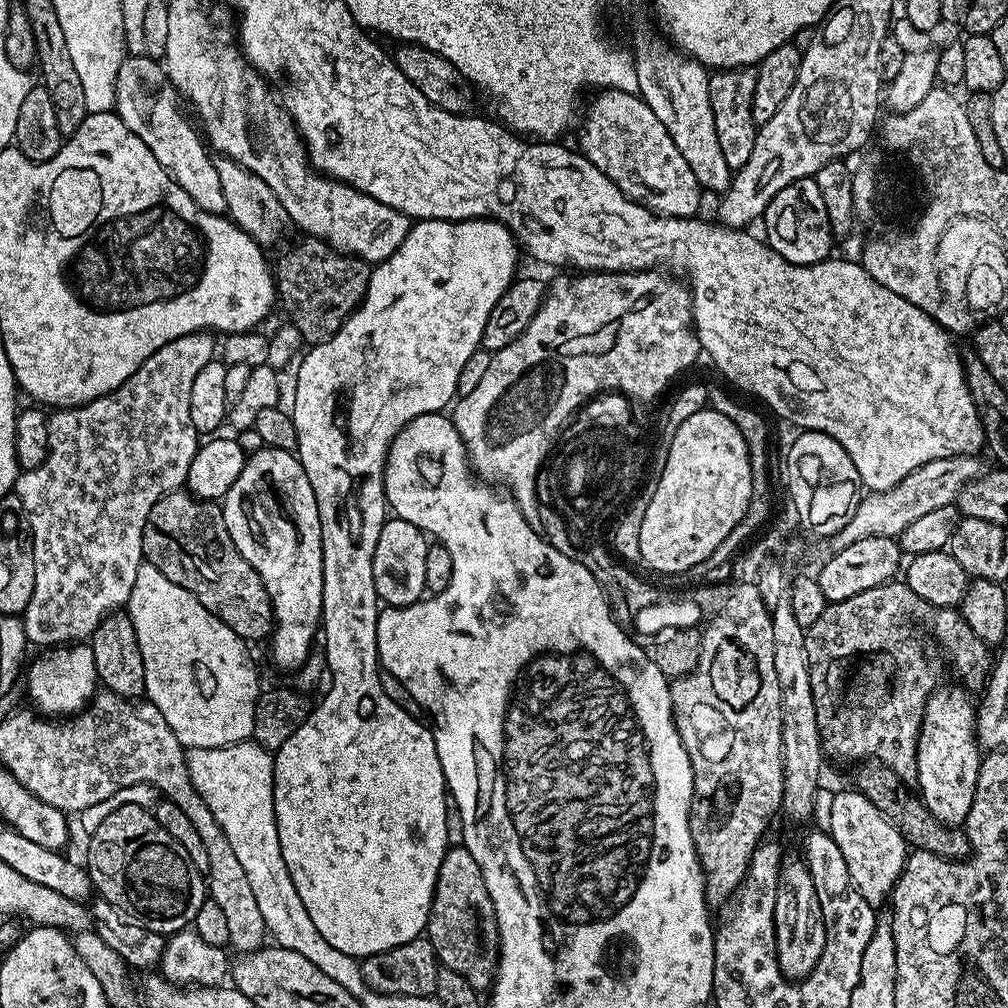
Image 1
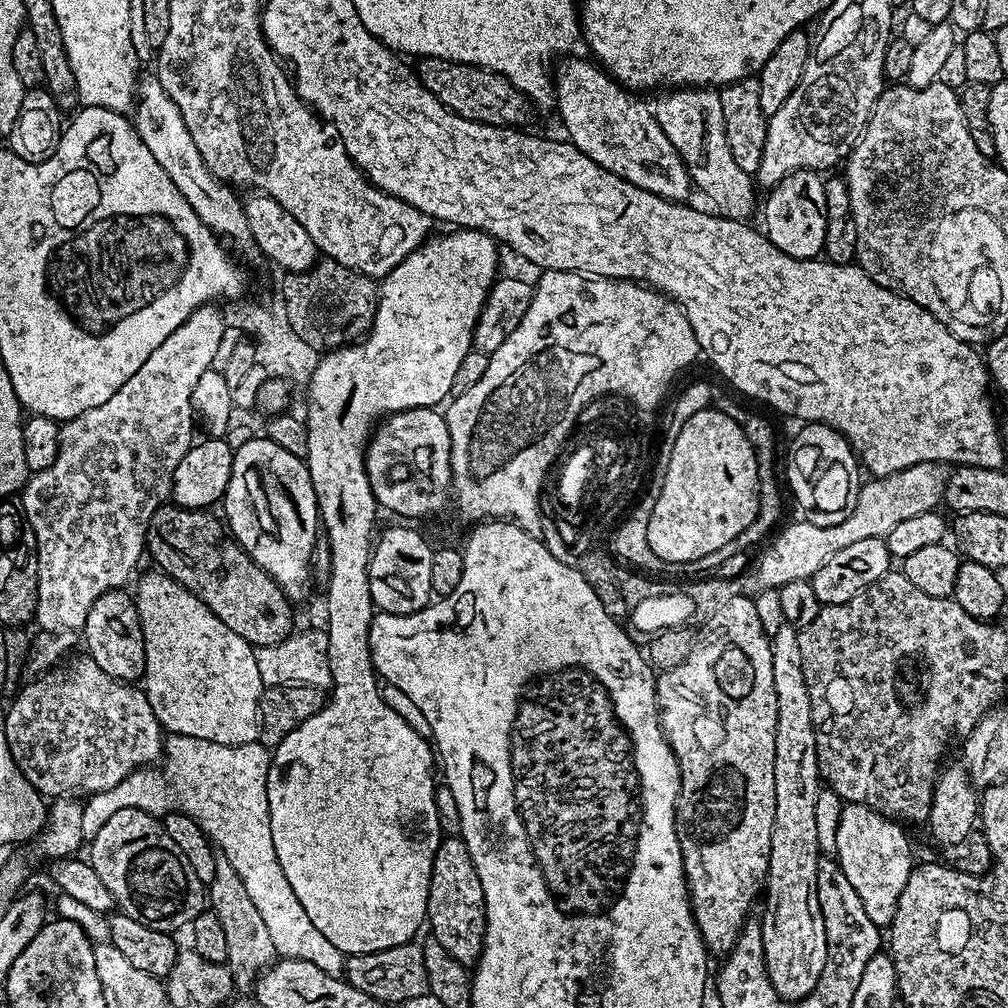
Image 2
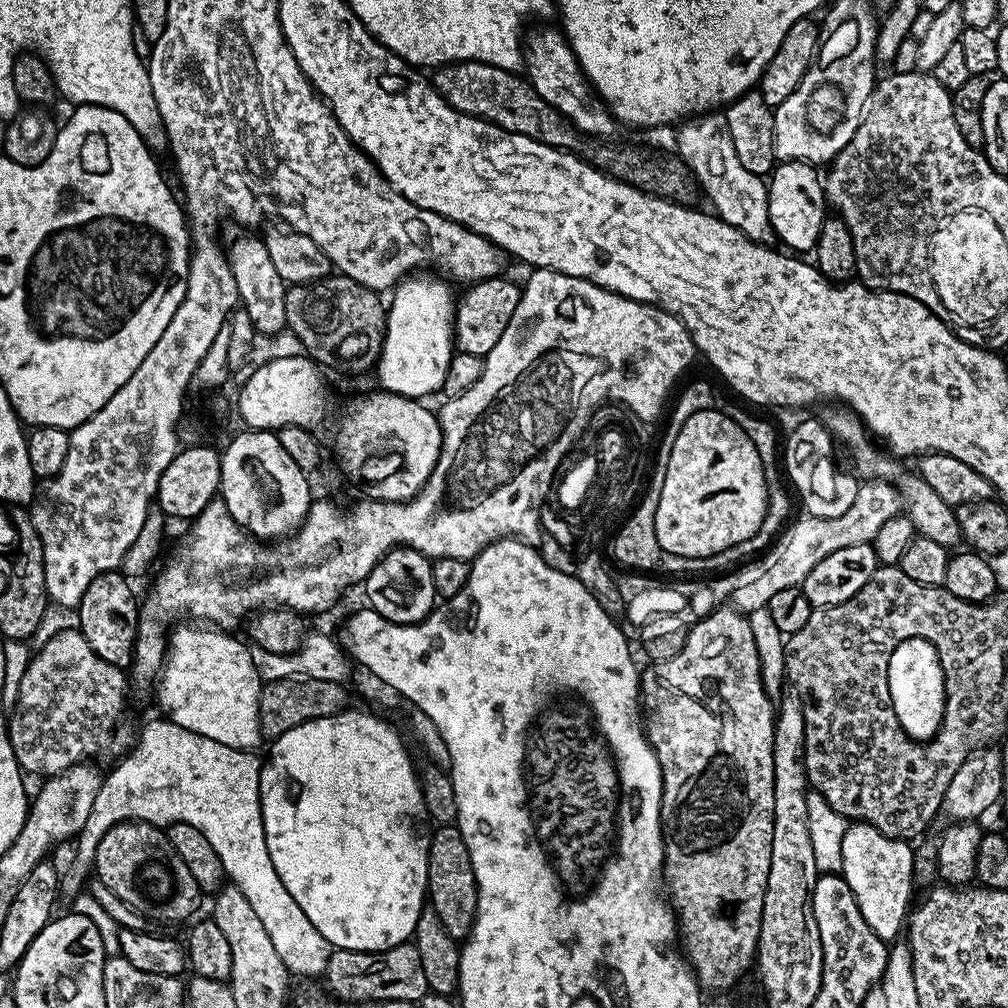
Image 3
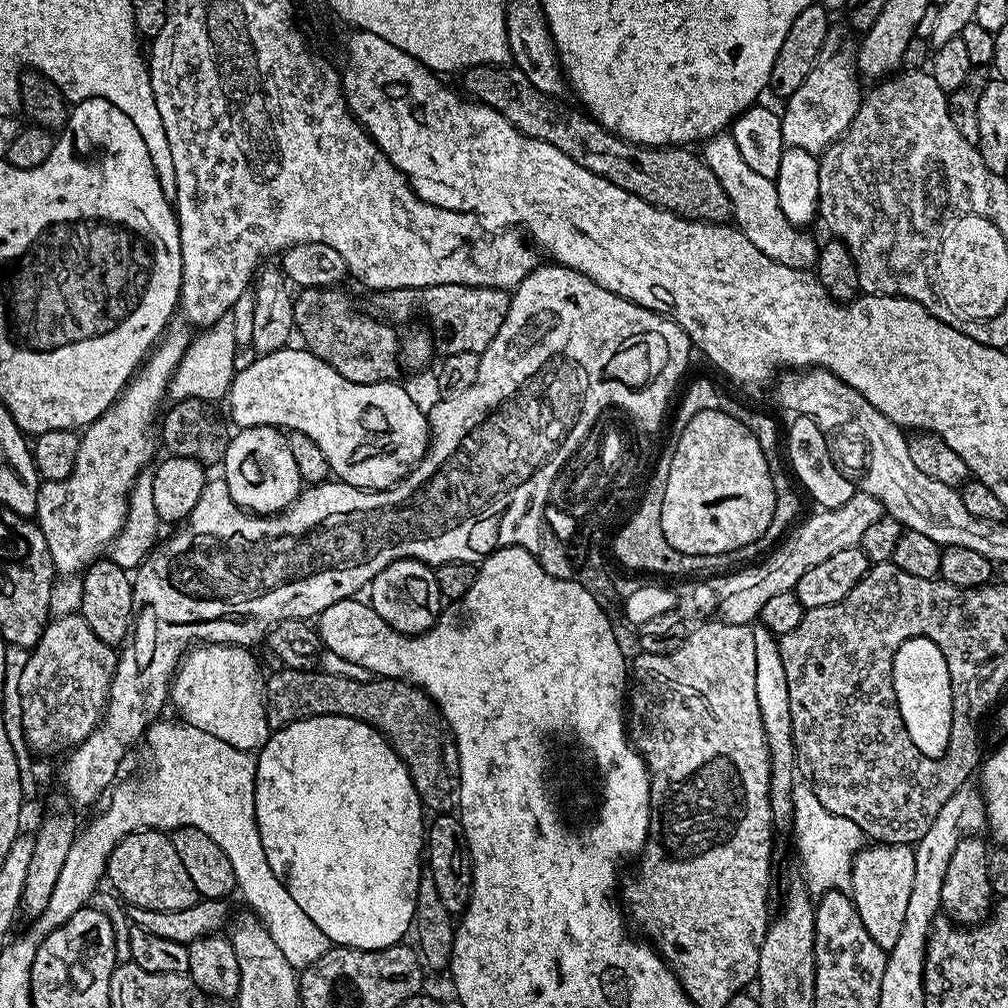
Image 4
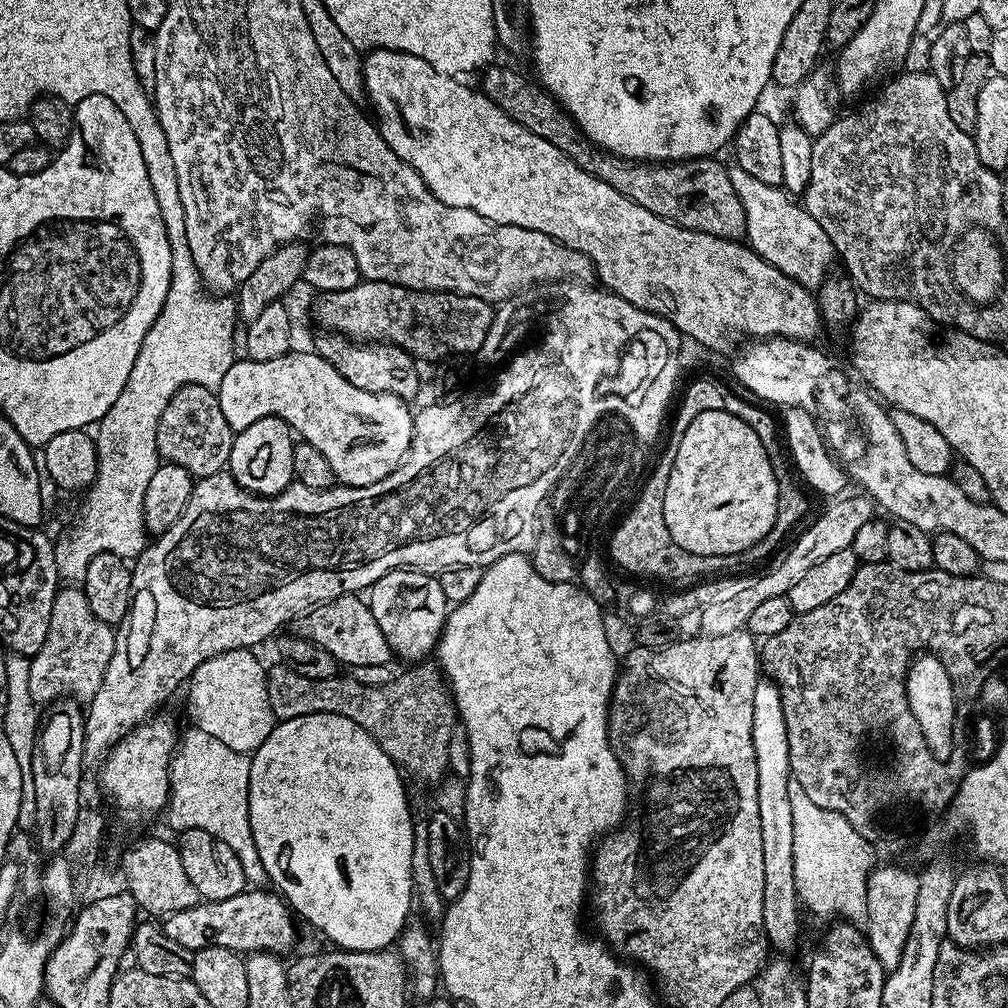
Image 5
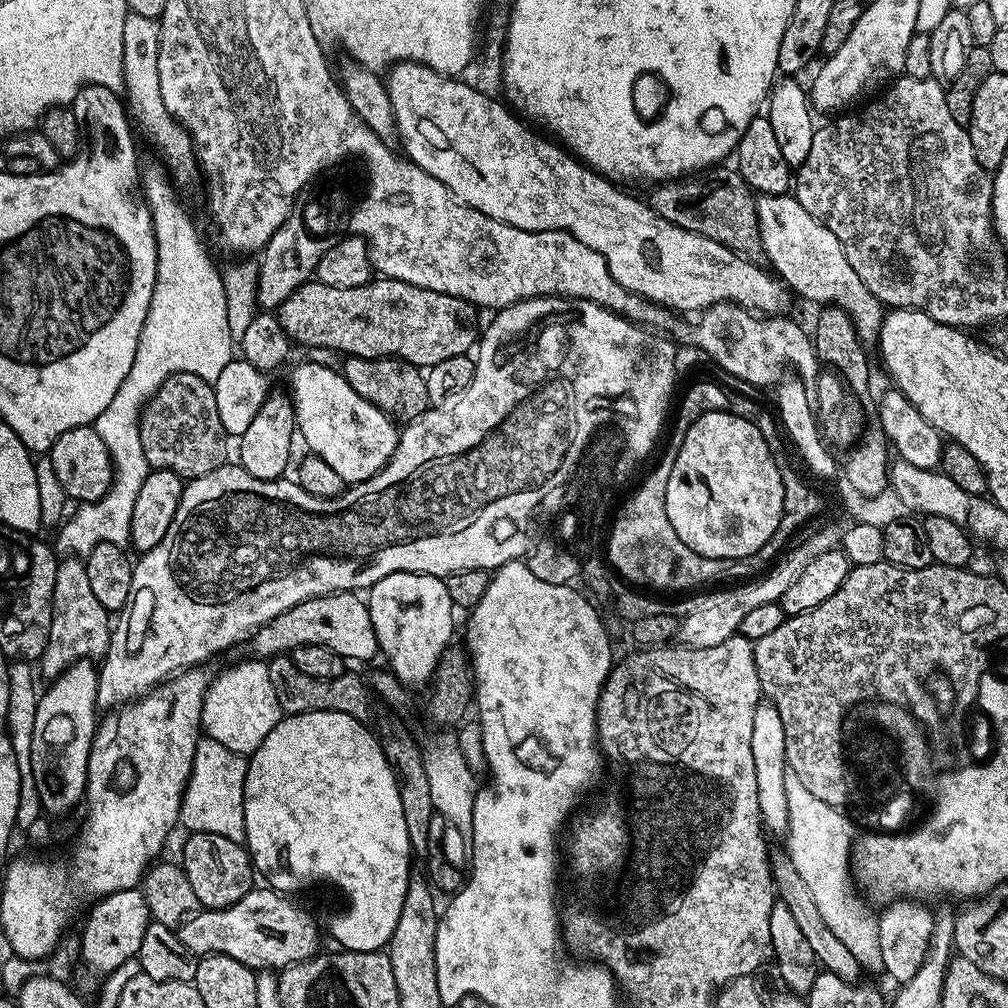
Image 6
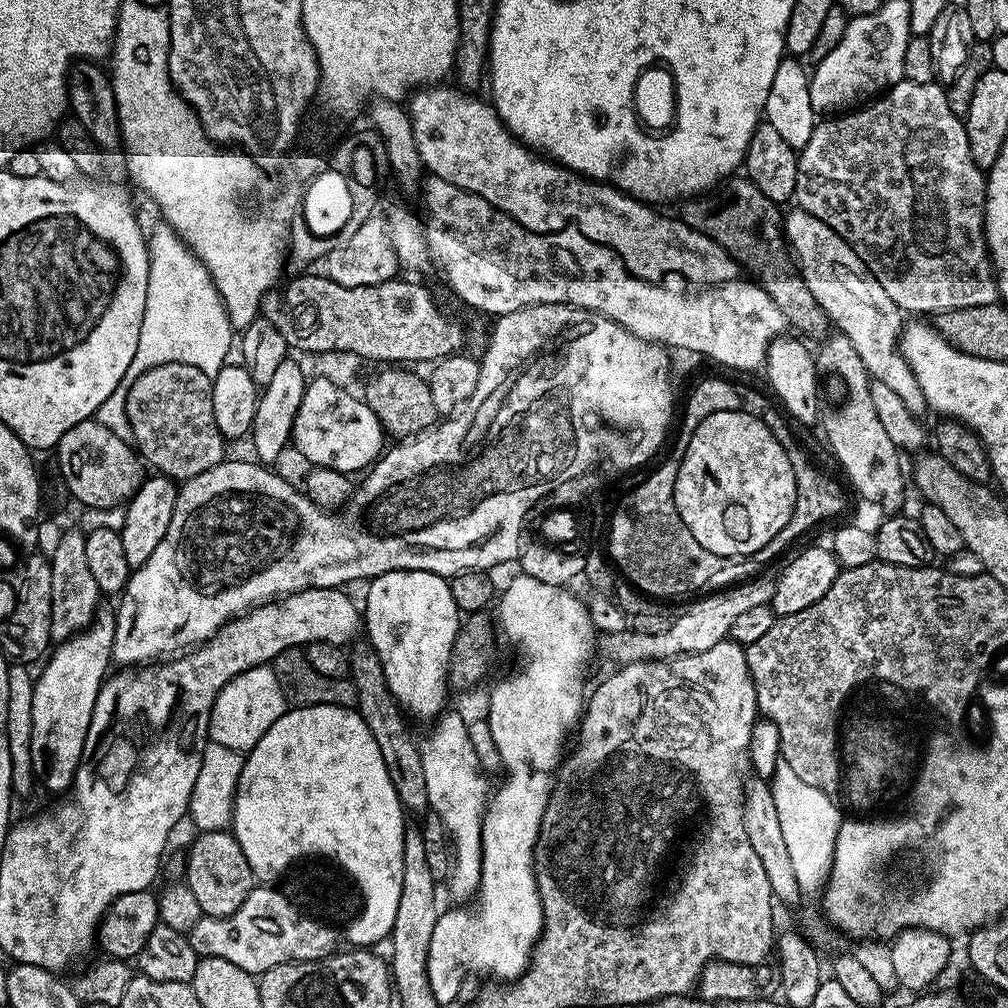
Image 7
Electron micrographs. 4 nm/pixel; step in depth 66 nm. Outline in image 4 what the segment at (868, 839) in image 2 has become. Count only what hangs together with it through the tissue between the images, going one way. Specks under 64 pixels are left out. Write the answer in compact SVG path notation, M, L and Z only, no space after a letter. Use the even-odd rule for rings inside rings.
M873 843L856 853L856 860L852 864L850 895L862 918L862 926L866 926L870 938L874 938L880 948L889 950L898 941L898 934L902 934L906 906L901 898L908 897L910 886L914 886L914 851L907 843ZM868 896L880 897L868 900Z

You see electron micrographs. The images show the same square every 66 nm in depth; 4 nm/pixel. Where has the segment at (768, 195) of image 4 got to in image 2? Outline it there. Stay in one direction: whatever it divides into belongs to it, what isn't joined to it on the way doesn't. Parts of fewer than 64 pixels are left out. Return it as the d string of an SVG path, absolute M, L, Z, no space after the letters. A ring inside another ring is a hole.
M685 86L665 91L665 96L654 100L658 126L670 138L670 146L678 150L693 185L713 204L717 213L731 220L751 221L752 211L757 211L757 185L753 177L730 154L730 142L726 138L726 122L722 114L719 91L708 86Z

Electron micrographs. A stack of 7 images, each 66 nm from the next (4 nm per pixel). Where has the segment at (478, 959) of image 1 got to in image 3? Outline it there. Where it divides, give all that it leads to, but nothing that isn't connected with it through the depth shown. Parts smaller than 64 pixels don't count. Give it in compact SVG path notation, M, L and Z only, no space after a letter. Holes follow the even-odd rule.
M440 826L433 831L428 855L427 903L437 912L447 934L458 942L467 937L478 910L478 886L474 878L474 866L470 850L462 838L459 827Z

